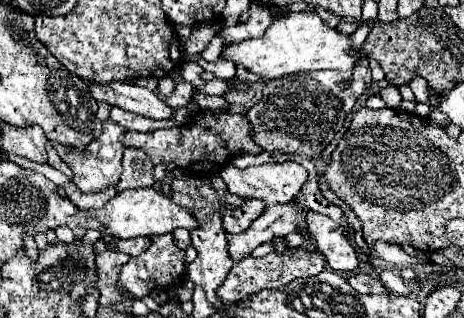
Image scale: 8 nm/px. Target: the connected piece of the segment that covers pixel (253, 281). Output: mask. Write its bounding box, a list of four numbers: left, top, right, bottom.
[218,224,326,302]

